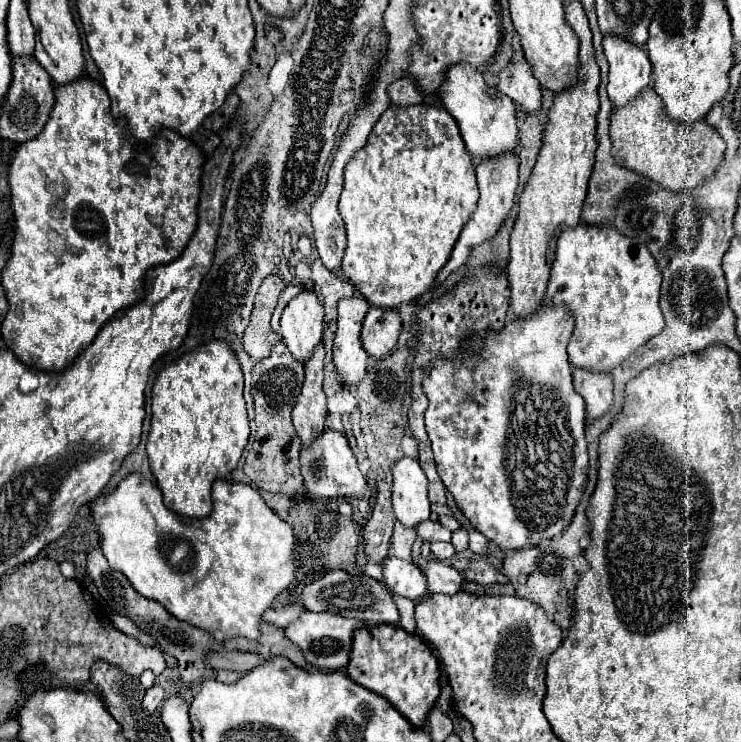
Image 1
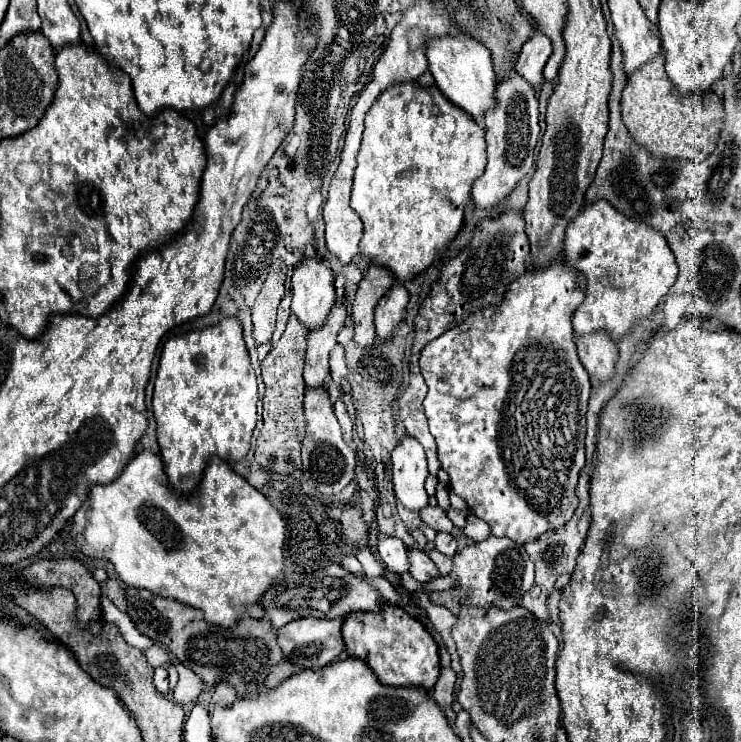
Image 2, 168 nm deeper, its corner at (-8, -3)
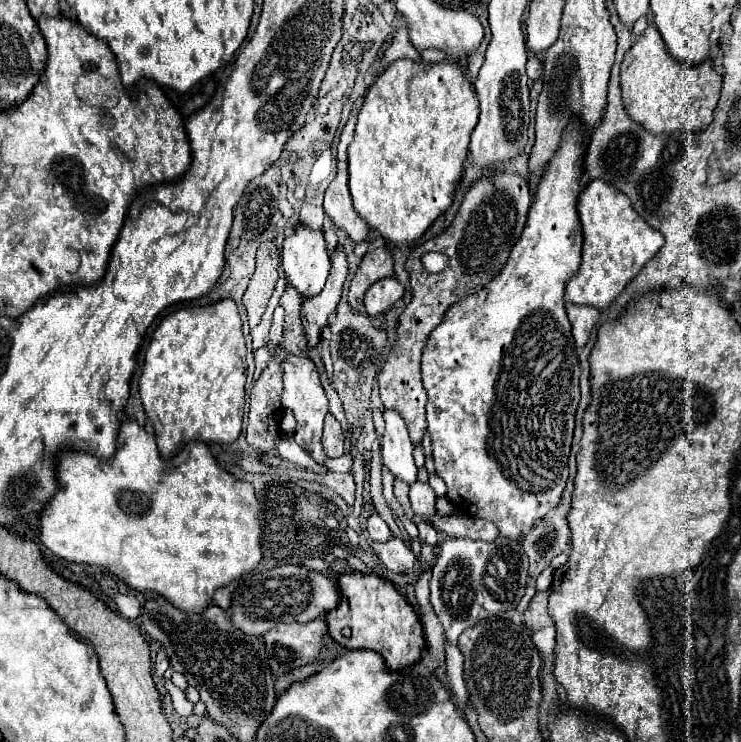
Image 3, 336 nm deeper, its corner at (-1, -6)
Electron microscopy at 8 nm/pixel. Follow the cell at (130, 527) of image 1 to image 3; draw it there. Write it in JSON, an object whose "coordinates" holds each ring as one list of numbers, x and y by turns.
{"coordinates":[[129,420,123,424,121,428,121,446,117,448,115,458,111,460,111,464,99,462,97,458,83,454,83,452,65,452,59,456,57,462,57,478,59,478,59,492,53,496,53,500,47,504,47,508,41,512,41,540,43,544,55,552,57,556,71,560,71,562,85,562,91,566,103,566,107,568,111,574,115,574,119,580,123,580,129,588,137,590,137,592,157,592,161,596,165,596,169,602,173,602,177,608,185,610,185,612,203,612,213,598,213,592,229,586,229,584,237,584,239,580,243,580,243,576,251,574,259,562,263,560,263,548,261,548,261,522,259,522,259,514,261,514,261,504,255,496,255,490,251,484,237,480,233,474,225,472,217,460,211,456,209,446,203,442,191,442,185,444,185,448,167,460,161,460,157,444,155,444,155,434,151,434,147,428,141,428,137,422]]}

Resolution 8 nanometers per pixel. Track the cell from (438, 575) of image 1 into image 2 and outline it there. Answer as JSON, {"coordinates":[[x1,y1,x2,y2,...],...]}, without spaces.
{"coordinates":[[410,549,408,551,408,561,410,561,410,575,420,581,420,583,426,583,426,581,432,581,436,577,440,577,436,565,432,563,432,559,420,551,420,549]]}

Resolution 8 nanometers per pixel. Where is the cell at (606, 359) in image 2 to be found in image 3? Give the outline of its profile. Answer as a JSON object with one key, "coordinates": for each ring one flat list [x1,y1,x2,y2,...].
{"coordinates":[[567,304,567,316,571,322,571,332,575,338,575,348,577,352,581,352,585,348,585,344,589,342,589,334,593,330,593,326,599,322,599,310,597,308,589,308,589,306,575,306,575,304]]}

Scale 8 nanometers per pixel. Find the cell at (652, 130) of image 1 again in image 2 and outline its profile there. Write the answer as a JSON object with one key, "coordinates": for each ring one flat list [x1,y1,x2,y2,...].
{"coordinates":[[660,53,628,77,622,91,622,119,636,143,644,145,652,155,702,161,716,147,724,109,722,99,714,91,680,97,680,91,668,79,664,69,664,53]]}

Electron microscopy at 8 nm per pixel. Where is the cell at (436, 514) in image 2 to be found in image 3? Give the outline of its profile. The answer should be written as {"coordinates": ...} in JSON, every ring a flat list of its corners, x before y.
{"coordinates":[[415,482,411,488,409,488,409,500,411,500,411,508,417,516,421,516,425,522,431,522,431,514,435,510,435,492,431,490,429,484,421,484,421,482]]}

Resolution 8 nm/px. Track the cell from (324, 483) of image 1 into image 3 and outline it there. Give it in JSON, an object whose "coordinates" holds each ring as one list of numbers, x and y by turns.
{"coordinates":[[285,356,283,360,283,406,289,408,297,420,297,430,295,430,295,442,319,464,323,466,325,472,329,472,325,460,327,454,323,450,323,420,327,416,327,398,319,380,319,372,315,364,305,358,305,356]]}

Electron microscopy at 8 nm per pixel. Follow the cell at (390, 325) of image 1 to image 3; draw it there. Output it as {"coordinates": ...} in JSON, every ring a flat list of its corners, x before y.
{"coordinates":[[393,276,375,282,365,292,365,310,367,310,369,318,375,318,375,316,381,316,383,312,387,312,403,296,403,292,405,292,405,288]]}

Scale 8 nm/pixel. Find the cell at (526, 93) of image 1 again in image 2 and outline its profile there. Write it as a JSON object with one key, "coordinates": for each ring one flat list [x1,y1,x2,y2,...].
{"coordinates":[[536,29,534,35,522,45,522,51,516,61,516,69,518,69,518,73,522,73,522,77,532,87,542,85,542,81,544,81,542,69,550,57,550,53,552,53,552,41,548,41,548,37,540,29]]}

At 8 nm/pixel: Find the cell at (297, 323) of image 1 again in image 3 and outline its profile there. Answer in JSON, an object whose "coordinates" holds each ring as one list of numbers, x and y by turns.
{"coordinates":[[297,226,283,244,281,262,287,284,293,286,303,300,317,296,325,286,331,266,323,234]]}

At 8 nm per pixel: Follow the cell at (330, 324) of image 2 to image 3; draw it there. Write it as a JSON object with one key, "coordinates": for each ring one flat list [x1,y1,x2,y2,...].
{"coordinates":[[337,248,331,256,331,274,327,278,325,288,321,290,321,294,307,298,301,308,301,322,307,338,307,352,311,352,321,342,323,328,329,324,329,316,337,310,347,274,349,274,349,268,347,268,345,254,341,252,341,248]]}

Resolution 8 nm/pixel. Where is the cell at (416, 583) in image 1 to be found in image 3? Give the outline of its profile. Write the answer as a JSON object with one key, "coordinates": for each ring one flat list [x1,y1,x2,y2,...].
{"coordinates":[[371,514,369,520,367,520,367,532,369,532,369,538,373,542,381,542,381,540,389,540,393,534,389,530,389,526,377,516,377,514]]}

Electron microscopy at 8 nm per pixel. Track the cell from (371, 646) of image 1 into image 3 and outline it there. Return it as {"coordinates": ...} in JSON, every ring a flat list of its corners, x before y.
{"coordinates":[[351,572,339,576,337,584,341,590,341,604,335,610,327,612,325,618,329,636,337,644,349,650,375,650,385,660,387,670,403,670,423,658,427,648,423,624,417,612,407,604,407,600,395,590,391,582,373,574]]}

